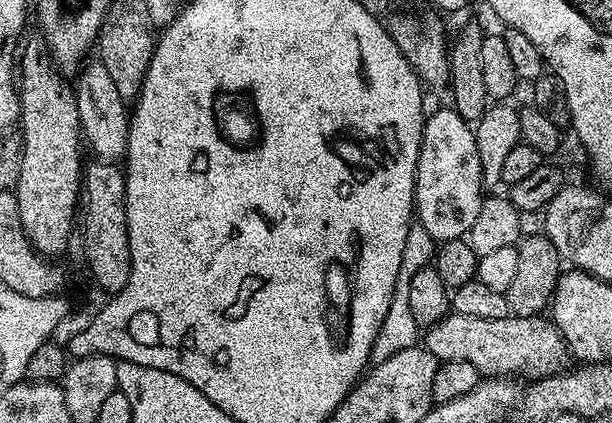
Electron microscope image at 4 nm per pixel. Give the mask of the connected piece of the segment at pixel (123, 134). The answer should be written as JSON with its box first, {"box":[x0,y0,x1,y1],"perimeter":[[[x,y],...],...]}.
{"box":[74,60,131,163],"perimeter":[[[90,60],[79,69],[74,99],[78,105],[78,124],[82,137],[85,145],[94,149],[93,157],[103,162],[117,163],[126,152],[131,111],[128,103],[120,98],[115,82],[102,62]]]}

